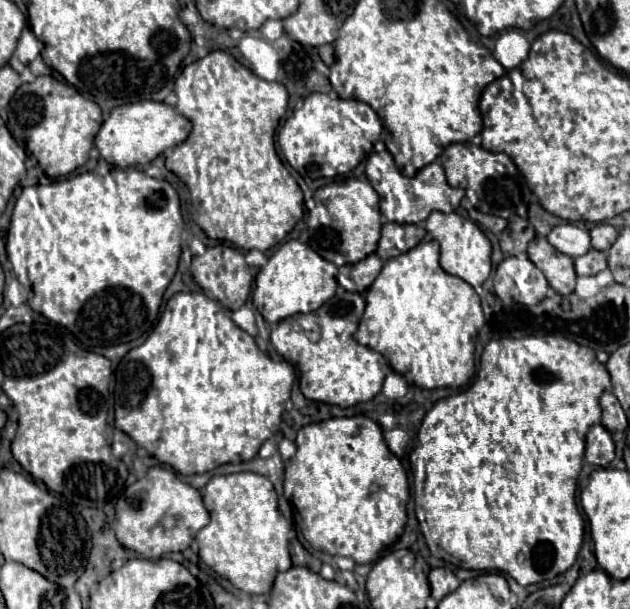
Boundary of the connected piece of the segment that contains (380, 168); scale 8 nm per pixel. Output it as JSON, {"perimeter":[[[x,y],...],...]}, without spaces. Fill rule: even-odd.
{"perimeter":[[[378,141],[374,145],[374,151],[376,154],[370,154],[368,162],[366,162],[366,176],[368,176],[370,184],[374,186],[374,190],[380,194],[380,212],[390,222],[396,222],[396,224],[420,224],[434,210],[452,212],[465,195],[464,189],[448,186],[444,170],[436,162],[424,166],[414,178],[406,178],[406,176],[402,176],[398,172],[398,168],[396,168],[396,164],[392,160],[392,154],[386,150],[383,142]]]}

